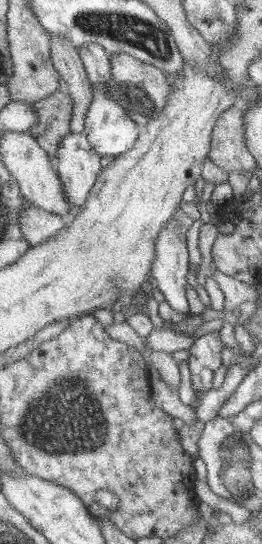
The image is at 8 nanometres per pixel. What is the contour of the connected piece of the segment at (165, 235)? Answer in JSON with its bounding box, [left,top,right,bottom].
[152,208,196,314]

